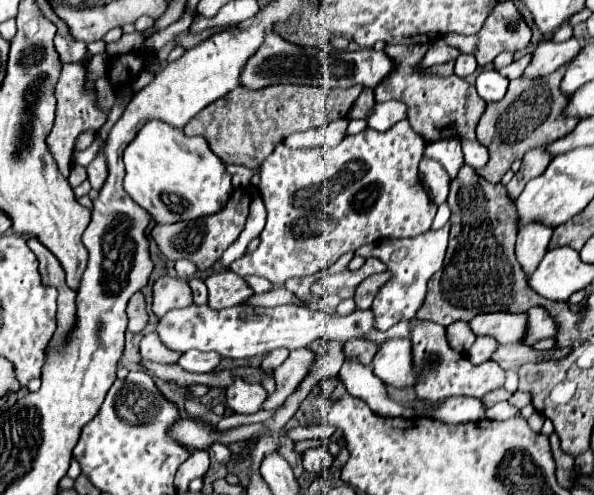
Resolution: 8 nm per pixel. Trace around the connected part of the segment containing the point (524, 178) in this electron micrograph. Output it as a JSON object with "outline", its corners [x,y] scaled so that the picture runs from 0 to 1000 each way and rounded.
{"outline":[[[902,297],[896,305],[889,305],[879,321],[879,337],[872,349],[865,349],[862,366],[852,374],[855,390],[862,402],[869,402],[879,382],[886,378],[886,370],[906,354],[912,354],[912,345],[923,337],[923,329],[929,325],[929,313],[919,309],[919,297]]]}

